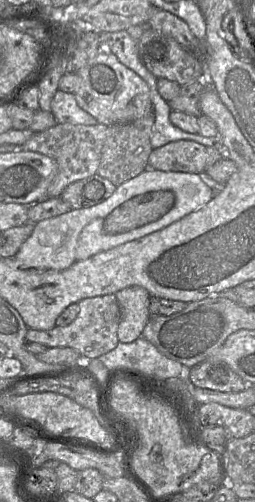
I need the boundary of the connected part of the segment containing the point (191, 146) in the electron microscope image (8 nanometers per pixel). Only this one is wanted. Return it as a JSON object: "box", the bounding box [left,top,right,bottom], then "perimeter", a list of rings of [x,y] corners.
{"box":[148,140,223,174],"perimeter":[[[178,140],[153,149],[148,167],[161,171],[202,174],[223,158],[222,149],[191,140]]]}

